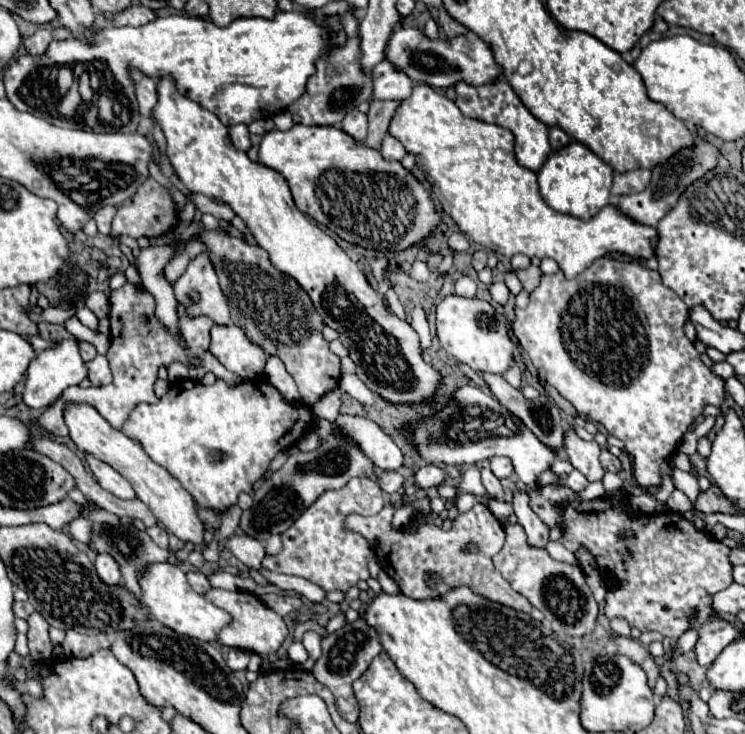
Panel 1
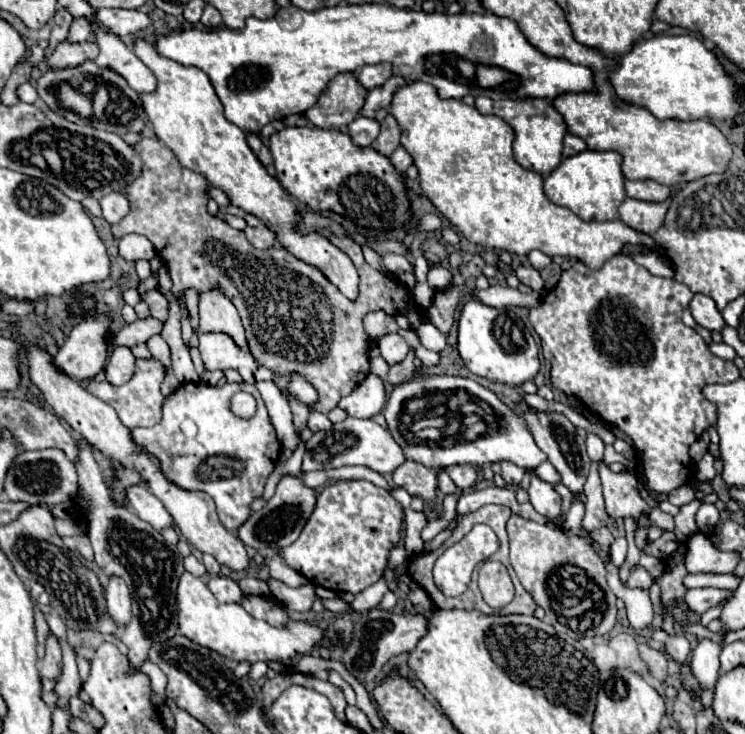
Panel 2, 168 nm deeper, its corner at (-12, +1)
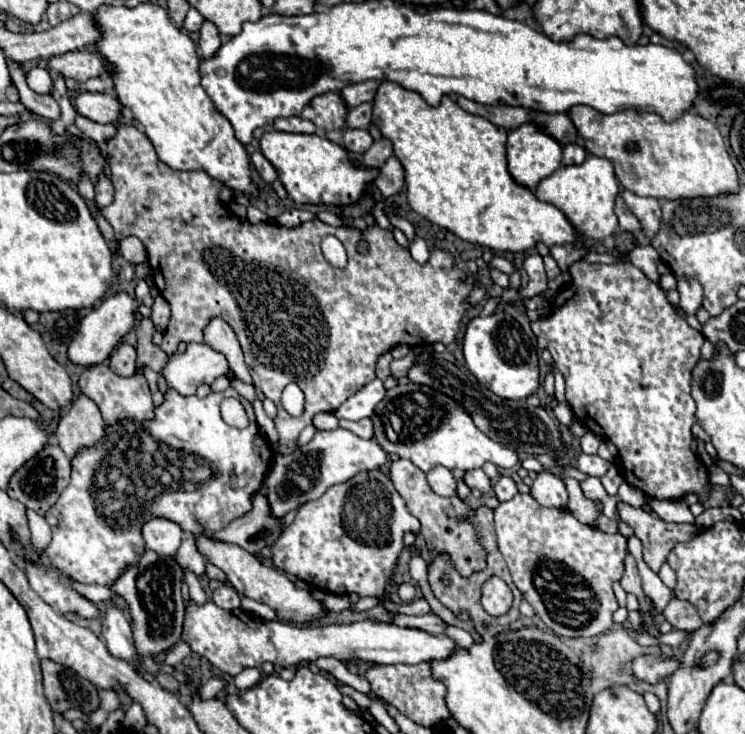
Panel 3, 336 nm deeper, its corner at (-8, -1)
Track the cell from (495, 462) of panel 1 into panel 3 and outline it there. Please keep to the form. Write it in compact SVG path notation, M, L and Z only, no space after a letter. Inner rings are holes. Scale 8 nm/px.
M502 476L496 484L494 484L494 494L500 502L506 502L506 500L512 500L512 496L518 494L518 488L516 484L512 482L510 476Z

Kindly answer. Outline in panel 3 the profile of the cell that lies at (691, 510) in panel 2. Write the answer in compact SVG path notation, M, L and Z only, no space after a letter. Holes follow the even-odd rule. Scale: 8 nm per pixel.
M618 504L620 518L634 530L634 536L642 542L642 558L644 562L658 572L660 566L666 562L668 552L678 544L692 540L698 528L694 524L670 524L664 520L652 518L642 508L634 508L630 504ZM660 522L660 524L658 524Z

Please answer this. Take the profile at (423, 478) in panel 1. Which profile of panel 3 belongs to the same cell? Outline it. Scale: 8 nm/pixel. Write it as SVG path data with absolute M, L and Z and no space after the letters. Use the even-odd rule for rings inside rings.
M476 468L476 470L466 472L466 484L468 484L470 488L478 488L482 494L490 492L490 488L492 488L490 478L484 474L484 470L482 470L482 468Z

